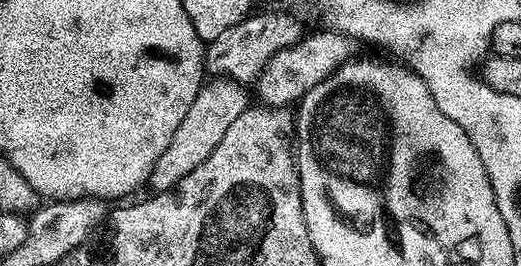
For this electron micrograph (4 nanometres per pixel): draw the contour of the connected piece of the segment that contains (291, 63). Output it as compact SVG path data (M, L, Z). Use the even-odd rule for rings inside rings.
M322 28L316 29L316 34L300 37L299 41L291 46L286 46L281 52L277 52L265 64L263 71L253 83L253 89L259 93L259 98L264 107L267 108L287 108L298 103L300 98L304 98L321 80L325 80L344 62L352 57L352 39L338 34L332 30Z

